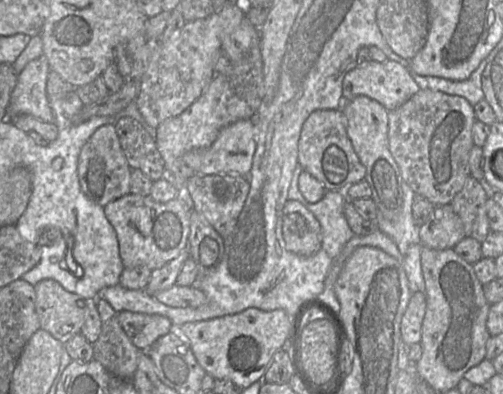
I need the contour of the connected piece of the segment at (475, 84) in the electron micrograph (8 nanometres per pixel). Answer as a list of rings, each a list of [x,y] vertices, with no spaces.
[[[487,58],[483,59],[471,76],[462,81],[454,81],[435,76],[422,76],[410,70],[412,77],[421,88],[438,90],[450,95],[464,97],[473,107],[484,98],[482,90],[482,74],[487,66]]]

